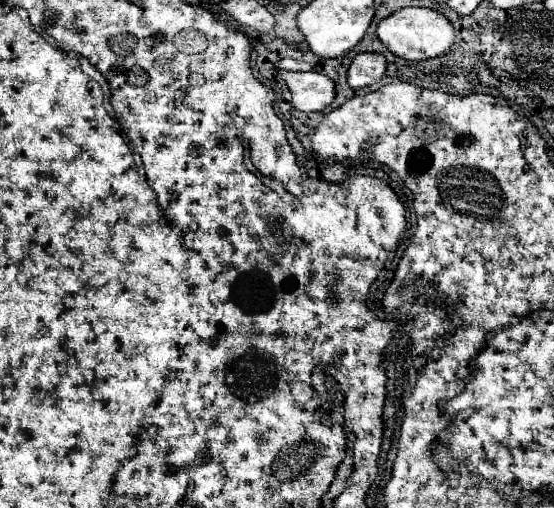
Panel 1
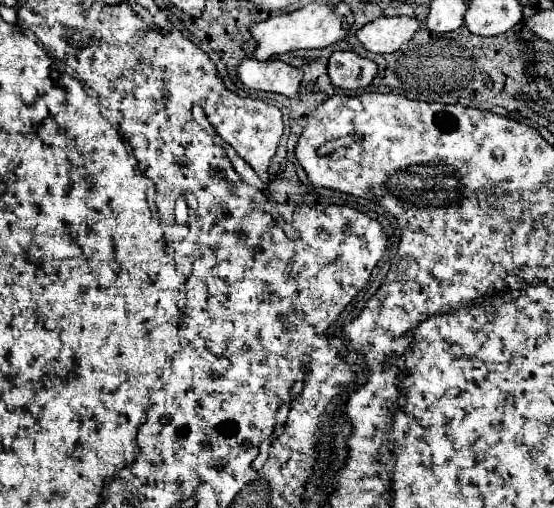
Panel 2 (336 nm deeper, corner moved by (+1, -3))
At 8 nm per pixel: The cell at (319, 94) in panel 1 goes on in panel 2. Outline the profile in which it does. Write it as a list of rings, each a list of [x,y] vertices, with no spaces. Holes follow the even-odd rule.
[[[245,59],[239,69],[239,79],[245,87],[257,91],[273,91],[285,97],[297,97],[303,71],[295,69],[283,61],[269,59],[269,61],[255,61]]]

